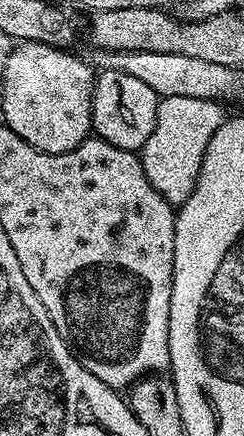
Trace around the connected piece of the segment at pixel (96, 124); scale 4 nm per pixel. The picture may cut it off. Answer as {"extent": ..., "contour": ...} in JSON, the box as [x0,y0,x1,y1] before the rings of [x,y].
{"extent":[92,71,160,152],"contour":[[[100,71],[96,75],[96,89],[92,98],[92,130],[95,138],[104,139],[110,145],[118,149],[139,152],[146,145],[146,137],[154,133],[154,121],[158,113],[160,99],[138,77],[130,77],[130,73],[118,73],[117,71]]]}

